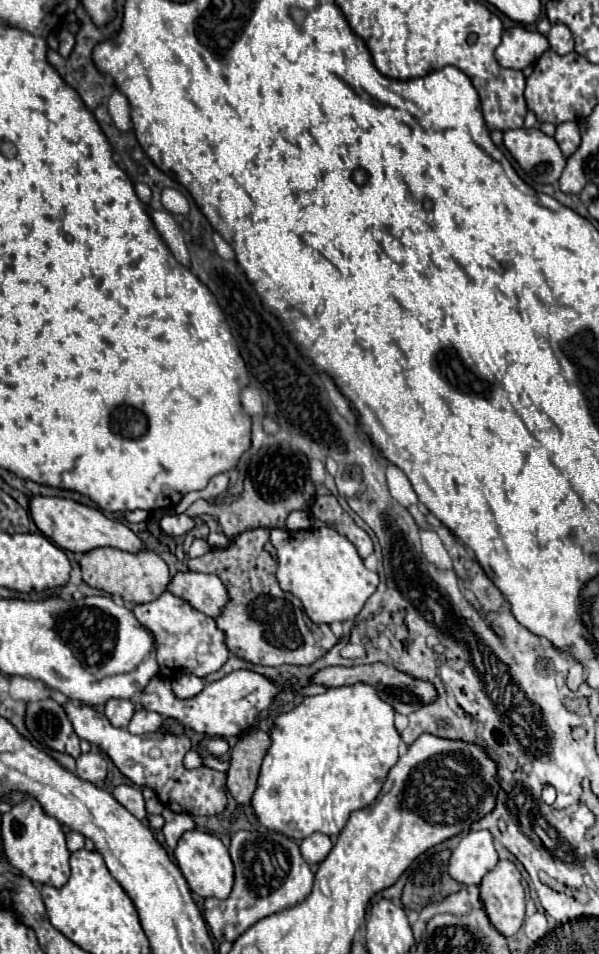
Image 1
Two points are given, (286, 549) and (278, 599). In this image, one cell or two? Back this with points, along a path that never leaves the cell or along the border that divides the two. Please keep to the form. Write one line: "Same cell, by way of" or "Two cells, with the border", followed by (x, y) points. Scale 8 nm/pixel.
Two cells, with the border (275, 557), (277, 560), (276, 578), (280, 588), (300, 599), (308, 618), (314, 624), (330, 625)

